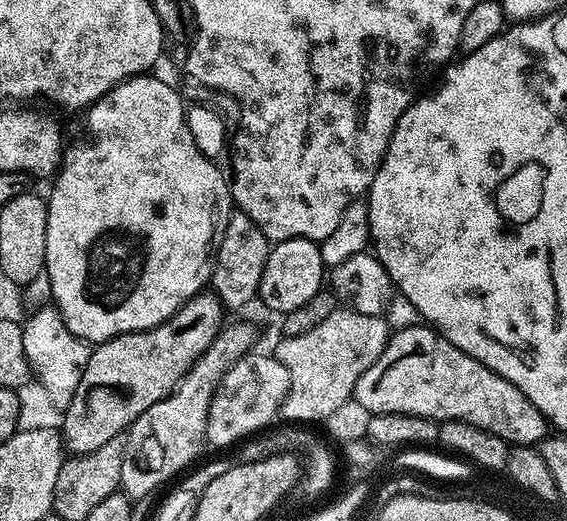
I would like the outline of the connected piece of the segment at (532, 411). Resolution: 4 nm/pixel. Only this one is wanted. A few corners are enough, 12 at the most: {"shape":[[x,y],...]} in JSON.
{"shape":[[425,323],[398,329],[353,392],[366,414],[462,421],[513,447],[539,407]]}

